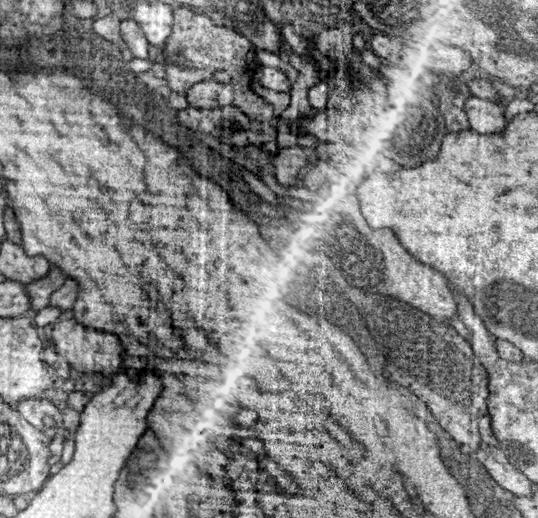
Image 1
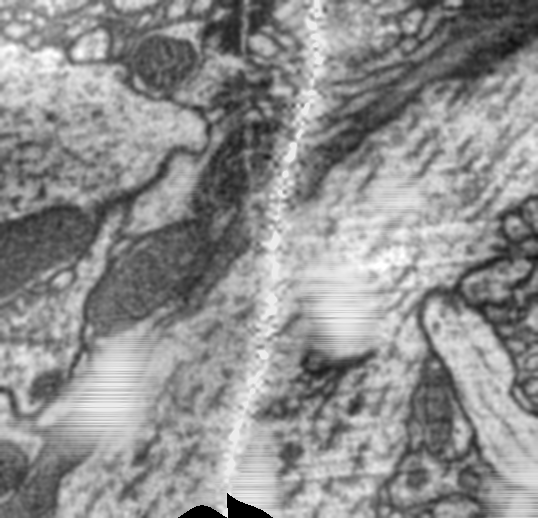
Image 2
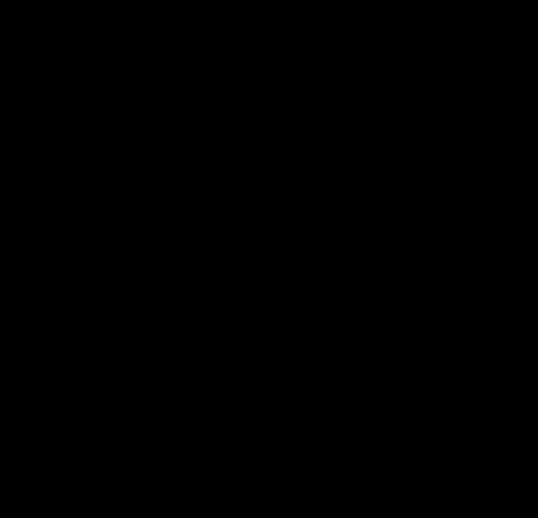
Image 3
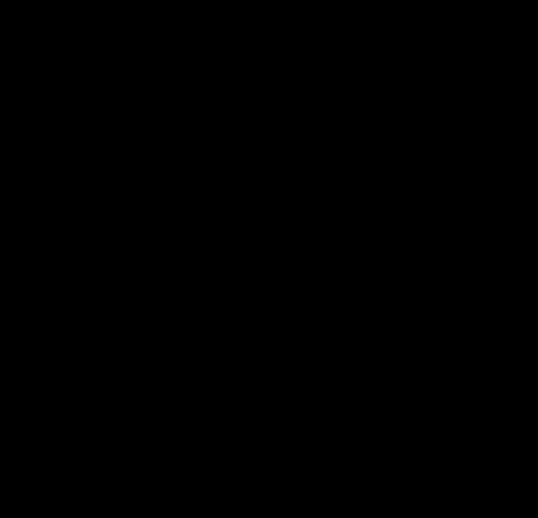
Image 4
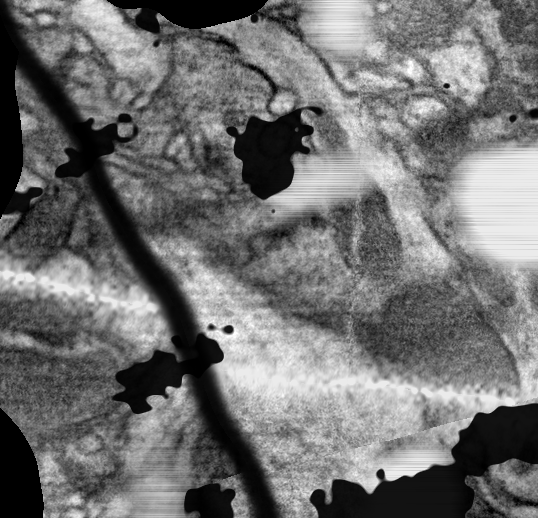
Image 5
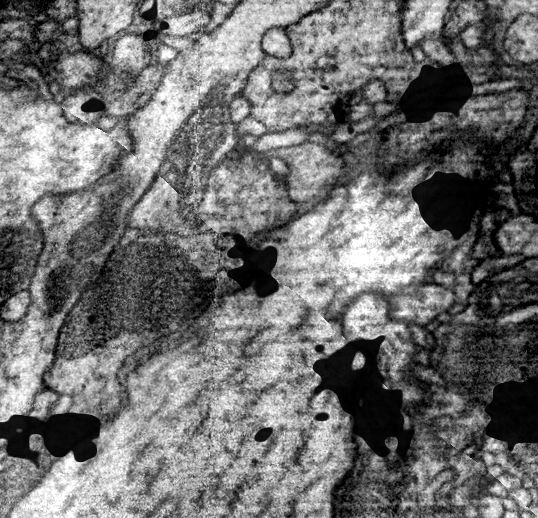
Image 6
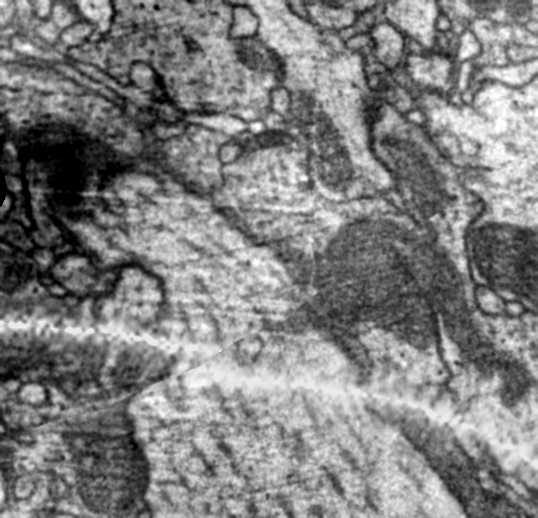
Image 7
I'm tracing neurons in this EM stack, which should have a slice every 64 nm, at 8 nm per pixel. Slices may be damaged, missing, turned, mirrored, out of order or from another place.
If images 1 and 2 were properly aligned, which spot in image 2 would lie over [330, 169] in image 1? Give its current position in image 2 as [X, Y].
[258, 120]

